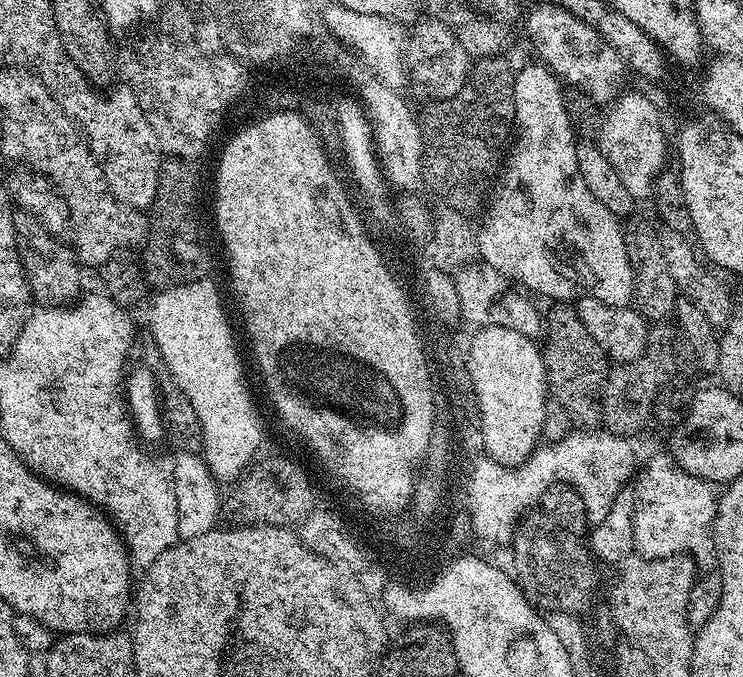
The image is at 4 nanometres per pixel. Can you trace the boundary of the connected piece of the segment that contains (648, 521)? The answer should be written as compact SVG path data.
M657 454L635 477L634 493L633 542L639 555L649 560L689 556L697 569L717 567L712 520L716 516L718 496L713 485L679 468L671 455Z

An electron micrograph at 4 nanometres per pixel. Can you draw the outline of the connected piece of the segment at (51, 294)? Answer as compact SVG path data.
M23 210L16 212L14 234L33 301L45 308L63 308L71 305L82 292L80 289L82 265L77 260L75 251L65 241L64 245L60 241L63 239L57 233L46 230L46 226L42 226L42 222L34 218L34 214Z

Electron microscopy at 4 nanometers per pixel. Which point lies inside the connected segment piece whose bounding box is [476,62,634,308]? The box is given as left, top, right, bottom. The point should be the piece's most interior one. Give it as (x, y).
(542, 228)

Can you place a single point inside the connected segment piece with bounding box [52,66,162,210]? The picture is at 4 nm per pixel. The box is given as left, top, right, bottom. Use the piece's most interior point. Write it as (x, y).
(116, 130)

